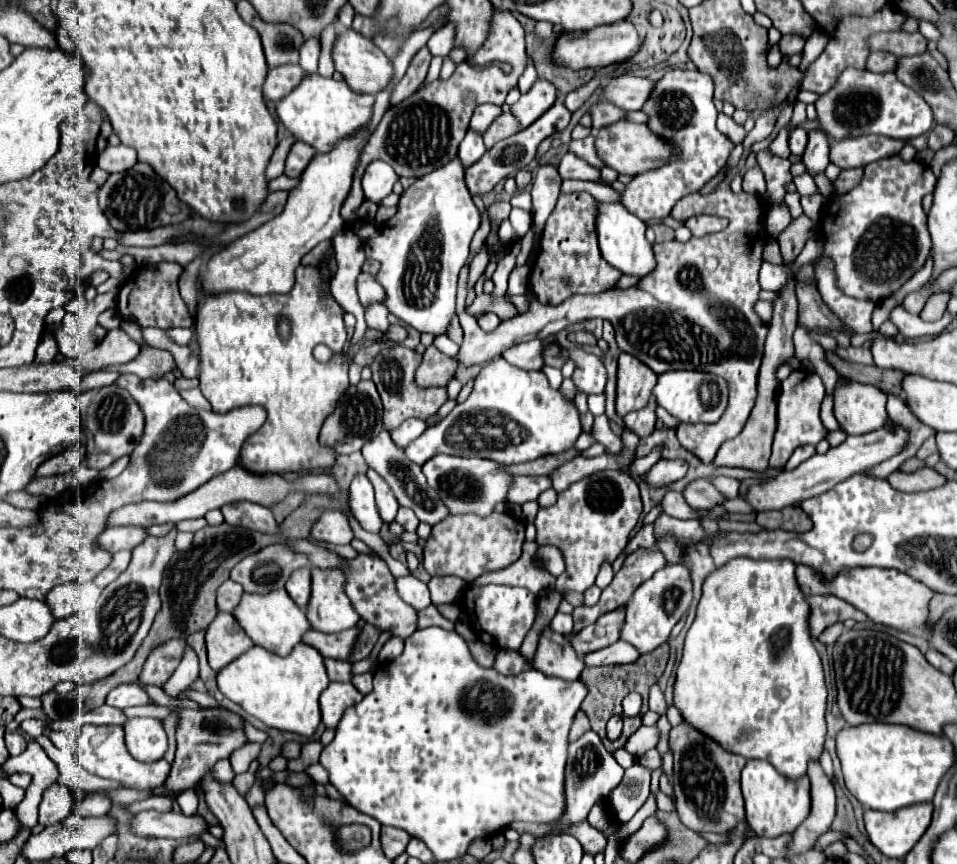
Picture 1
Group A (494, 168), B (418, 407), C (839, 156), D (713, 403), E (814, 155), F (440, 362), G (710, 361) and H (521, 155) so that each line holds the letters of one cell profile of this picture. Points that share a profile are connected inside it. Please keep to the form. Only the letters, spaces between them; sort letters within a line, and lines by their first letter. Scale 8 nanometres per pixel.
A H
B
C
D
E
F
G

